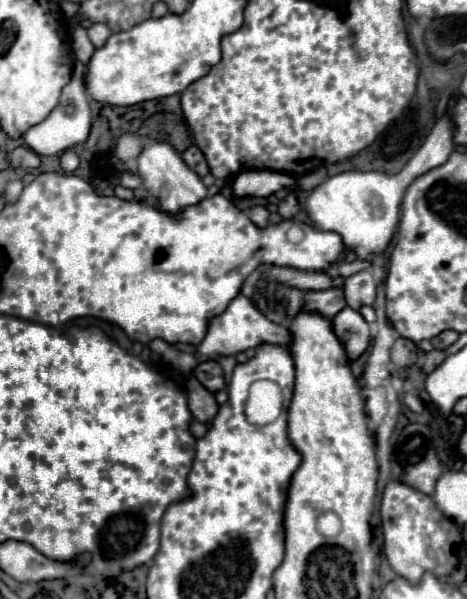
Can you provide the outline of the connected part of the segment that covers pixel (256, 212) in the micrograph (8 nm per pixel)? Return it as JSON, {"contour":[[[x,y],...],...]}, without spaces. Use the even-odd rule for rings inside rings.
{"contour":[[[254,207],[254,209],[250,211],[250,221],[252,221],[254,225],[258,225],[258,227],[268,227],[268,217],[270,217],[270,213],[268,213],[268,209],[264,209],[264,207]]]}

